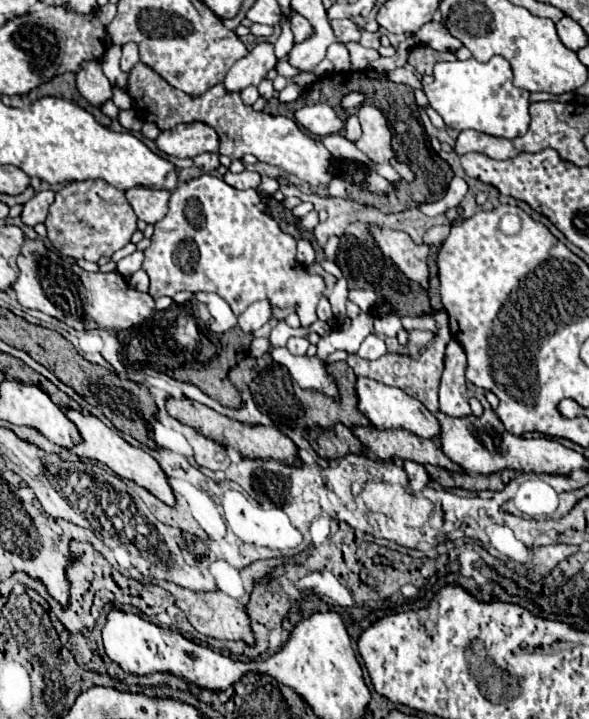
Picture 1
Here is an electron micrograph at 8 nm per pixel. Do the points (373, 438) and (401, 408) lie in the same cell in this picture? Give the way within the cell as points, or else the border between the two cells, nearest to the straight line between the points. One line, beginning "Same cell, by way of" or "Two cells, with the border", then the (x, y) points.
Two cells, with the border (371, 424), (375, 425), (377, 428), (380, 429), (402, 428), (420, 437), (436, 439)

